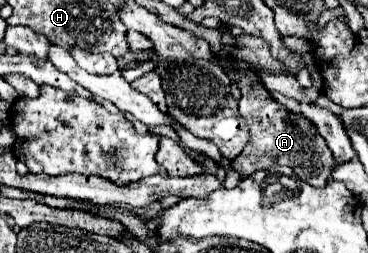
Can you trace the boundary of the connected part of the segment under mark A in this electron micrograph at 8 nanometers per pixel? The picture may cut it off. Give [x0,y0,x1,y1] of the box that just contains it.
[231,64,335,188]

